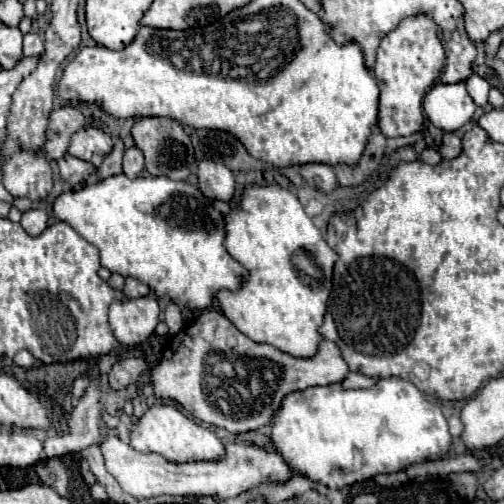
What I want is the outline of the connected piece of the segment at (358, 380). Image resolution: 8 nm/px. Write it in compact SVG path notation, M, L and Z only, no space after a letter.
M350 373L344 381L342 381L342 387L344 389L368 389L376 383L378 379L370 379L370 377L364 377L364 375L358 375L358 373Z

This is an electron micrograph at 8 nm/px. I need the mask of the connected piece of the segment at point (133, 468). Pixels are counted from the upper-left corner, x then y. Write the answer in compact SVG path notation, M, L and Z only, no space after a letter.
M108 437L102 445L102 455L106 459L106 469L114 475L120 487L136 499L152 499L160 495L180 495L180 497L218 497L228 499L248 489L264 483L286 483L296 473L282 459L280 453L270 453L249 442L228 441L226 455L220 461L193 461L172 463L158 453L140 453L118 437Z

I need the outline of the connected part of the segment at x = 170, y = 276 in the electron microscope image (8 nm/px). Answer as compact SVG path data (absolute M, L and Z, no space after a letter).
M114 175L110 179L104 179L104 181L98 181L98 183L92 183L92 185L84 185L80 191L66 191L62 193L56 203L54 203L54 219L52 221L66 221L70 223L70 227L74 227L74 231L78 231L88 243L92 243L98 251L100 251L100 263L102 267L106 267L110 273L120 273L122 277L134 277L142 283L146 283L164 303L176 303L180 309L210 309L214 297L218 295L218 291L222 289L228 289L228 291L238 291L246 277L248 277L248 271L236 263L226 247L224 247L224 237L226 237L226 221L224 221L224 215L214 207L214 201L208 199L196 185L190 185L186 181L172 181L172 179L166 179L166 177L136 177L136 179L128 179L126 175Z

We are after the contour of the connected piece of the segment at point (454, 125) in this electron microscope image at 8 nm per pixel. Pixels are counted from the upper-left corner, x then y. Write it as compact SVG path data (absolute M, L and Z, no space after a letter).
M436 83L424 97L424 111L438 129L456 131L472 119L476 103L466 91L466 83Z

